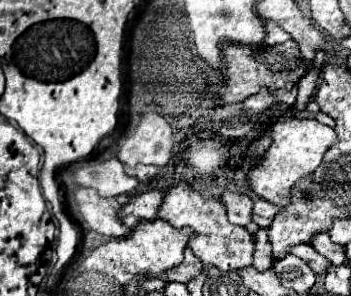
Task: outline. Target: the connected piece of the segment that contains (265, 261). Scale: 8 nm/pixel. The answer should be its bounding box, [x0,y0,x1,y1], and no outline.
[253,229,273,271]

